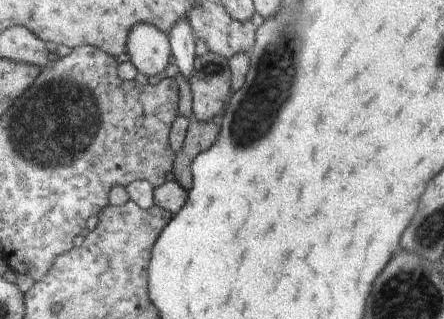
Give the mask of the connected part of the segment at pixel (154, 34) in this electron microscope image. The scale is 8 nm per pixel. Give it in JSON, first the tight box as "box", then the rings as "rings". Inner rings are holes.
{"box":[127,23,170,77],"rings":[[[147,23],[132,27],[128,34],[127,51],[137,71],[147,77],[162,73],[170,63],[169,36]]]}

